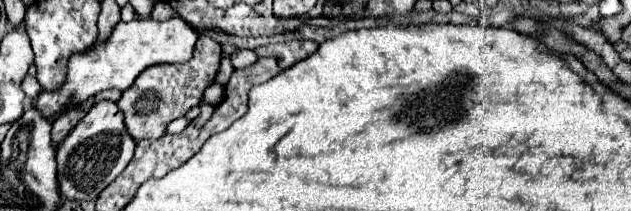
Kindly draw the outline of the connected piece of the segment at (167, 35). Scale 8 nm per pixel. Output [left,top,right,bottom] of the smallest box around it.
[33,17,197,119]

